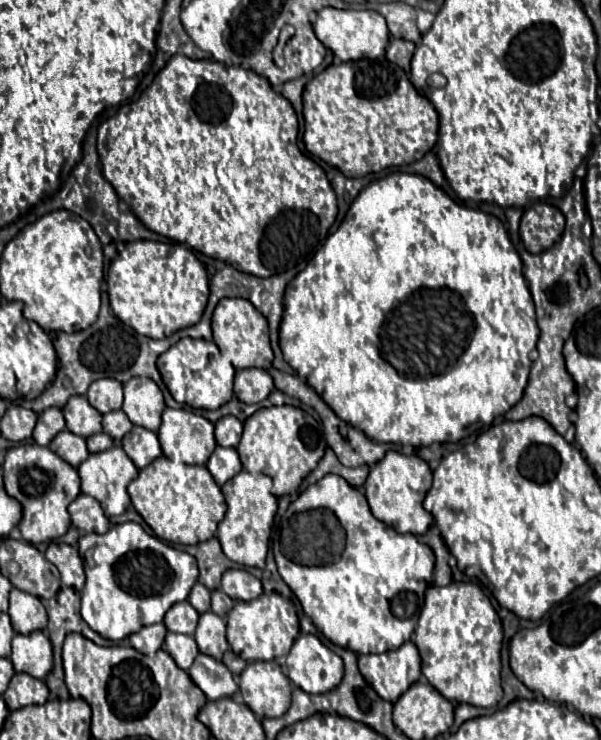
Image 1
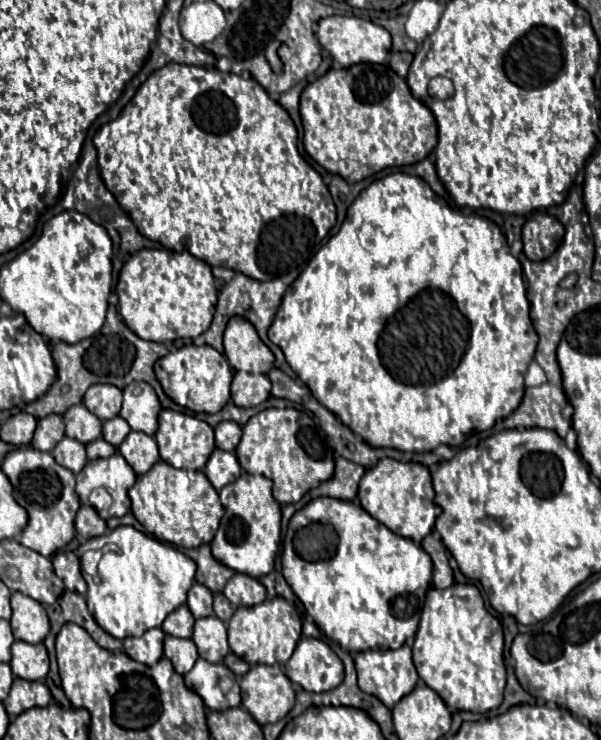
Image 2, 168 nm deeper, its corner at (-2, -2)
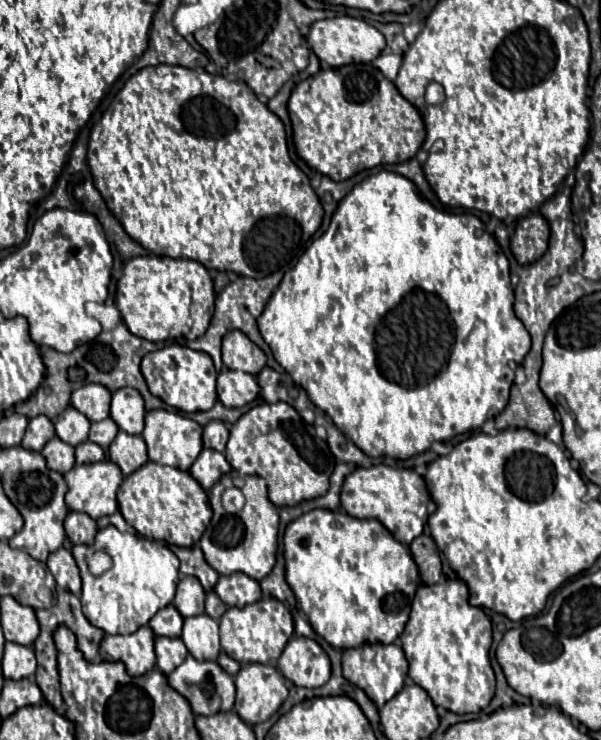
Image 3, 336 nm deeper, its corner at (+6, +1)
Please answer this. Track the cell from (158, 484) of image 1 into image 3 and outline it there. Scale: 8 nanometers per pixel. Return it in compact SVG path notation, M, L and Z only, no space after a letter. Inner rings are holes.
M146 462L124 478L118 488L118 508L140 536L184 548L198 544L212 518L212 508L202 486L188 472L156 462Z

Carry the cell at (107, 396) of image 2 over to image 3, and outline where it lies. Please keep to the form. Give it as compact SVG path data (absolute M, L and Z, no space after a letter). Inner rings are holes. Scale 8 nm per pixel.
M84 384L72 392L72 406L80 410L90 422L108 418L112 392L102 384Z

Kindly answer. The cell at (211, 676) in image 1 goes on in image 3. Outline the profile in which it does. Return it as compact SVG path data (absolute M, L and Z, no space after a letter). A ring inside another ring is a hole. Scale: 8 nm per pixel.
M192 656L184 660L172 674L168 674L168 682L174 690L178 690L192 706L194 714L216 714L224 710L232 710L234 706L234 680L228 672L224 672L218 662L198 662Z

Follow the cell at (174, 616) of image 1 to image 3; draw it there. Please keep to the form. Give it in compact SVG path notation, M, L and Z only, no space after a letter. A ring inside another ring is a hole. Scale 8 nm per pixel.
M170 604L154 614L150 620L150 628L154 630L156 636L180 636L182 634L182 614Z

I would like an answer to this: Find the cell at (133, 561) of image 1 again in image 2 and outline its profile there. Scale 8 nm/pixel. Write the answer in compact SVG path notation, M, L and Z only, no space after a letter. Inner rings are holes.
M116 527L108 535L94 537L90 541L86 541L80 547L80 551L102 549L106 543L116 543L120 547L120 553L106 553L102 557L102 561L98 565L98 573L102 577L102 583L94 583L92 579L86 579L86 583L88 583L88 593L86 593L88 611L92 613L92 617L96 617L96 623L116 639L142 637L148 629L160 627L170 611L174 611L176 607L186 603L186 593L194 583L196 563L190 557L186 557L184 553L180 553L176 547L162 543L146 533L140 533L134 527Z

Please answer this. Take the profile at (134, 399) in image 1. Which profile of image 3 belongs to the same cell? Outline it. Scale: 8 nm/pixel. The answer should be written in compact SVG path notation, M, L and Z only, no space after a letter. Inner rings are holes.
M120 388L112 394L110 418L118 424L120 430L128 434L142 434L144 430L144 398L136 388Z

